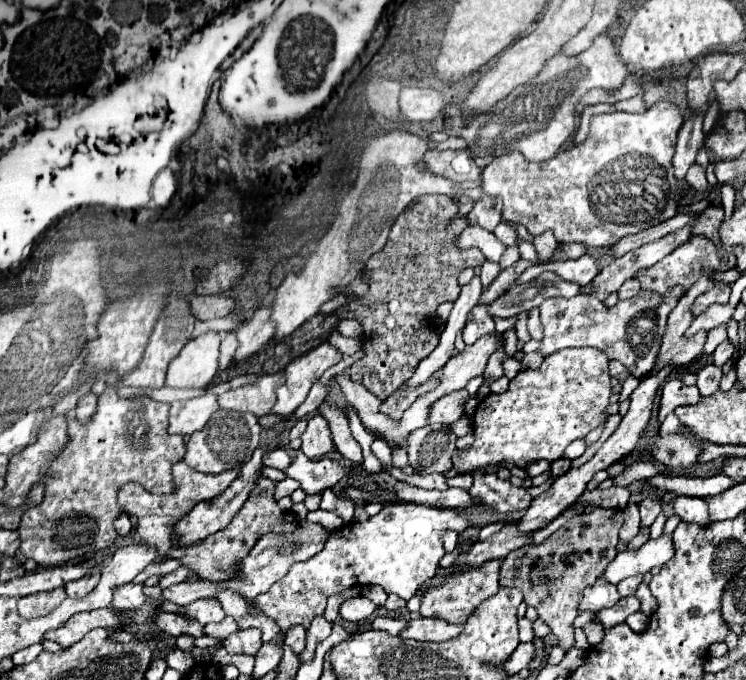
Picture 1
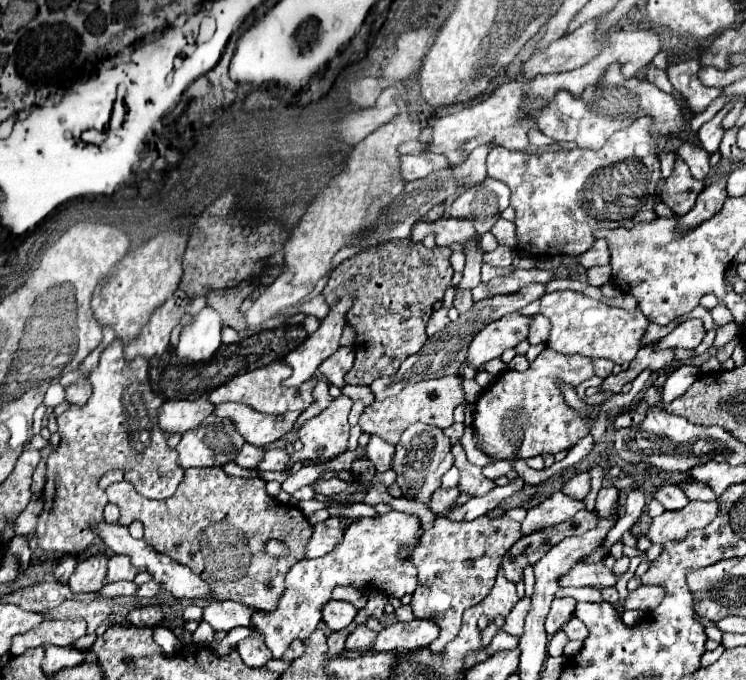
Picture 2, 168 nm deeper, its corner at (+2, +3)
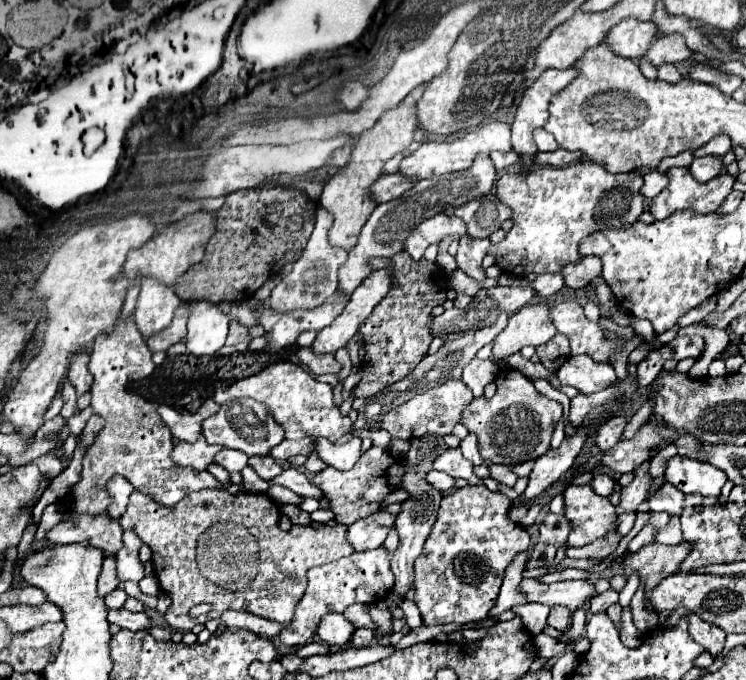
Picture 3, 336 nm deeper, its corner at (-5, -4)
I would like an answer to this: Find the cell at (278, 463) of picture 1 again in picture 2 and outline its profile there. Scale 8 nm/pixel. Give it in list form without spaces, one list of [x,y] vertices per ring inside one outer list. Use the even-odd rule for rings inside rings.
[[[246,443],[246,445],[240,449],[240,453],[236,455],[236,463],[242,465],[242,467],[256,469],[258,463],[262,461],[264,453],[266,453],[266,447],[256,447],[256,445],[248,445],[248,443]]]

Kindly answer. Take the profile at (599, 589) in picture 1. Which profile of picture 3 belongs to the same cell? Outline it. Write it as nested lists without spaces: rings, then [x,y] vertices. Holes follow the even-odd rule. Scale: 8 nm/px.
[[[526,603],[523,606],[515,606],[511,608],[517,616],[523,618],[523,624],[525,628],[531,632],[531,634],[541,634],[547,626],[547,616],[549,616],[549,606],[543,606],[539,603]]]

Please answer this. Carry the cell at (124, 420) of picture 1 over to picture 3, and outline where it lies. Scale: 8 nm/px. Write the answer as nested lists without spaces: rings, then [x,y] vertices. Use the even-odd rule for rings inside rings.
[[[133,316],[117,320],[111,332],[103,332],[93,342],[93,352],[89,360],[89,372],[93,374],[91,386],[91,406],[93,412],[105,418],[105,428],[99,432],[97,440],[89,446],[83,458],[81,480],[71,488],[73,512],[77,514],[101,514],[113,502],[107,492],[107,482],[111,476],[119,474],[137,492],[153,496],[159,504],[175,506],[179,500],[191,492],[205,488],[225,488],[227,492],[243,492],[241,484],[221,484],[209,472],[195,472],[189,466],[177,466],[171,460],[171,432],[157,414],[157,404],[141,398],[135,392],[129,392],[125,386],[135,378],[147,378],[155,370],[151,352],[135,328]]]

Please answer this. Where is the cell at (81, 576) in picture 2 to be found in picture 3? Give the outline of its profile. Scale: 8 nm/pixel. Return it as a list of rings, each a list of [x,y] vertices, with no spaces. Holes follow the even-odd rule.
[[[107,556],[105,562],[103,562],[103,570],[101,570],[101,576],[99,576],[99,584],[97,584],[99,596],[109,594],[117,586],[119,586],[119,580],[117,580],[117,572],[115,572],[115,558],[113,556]]]

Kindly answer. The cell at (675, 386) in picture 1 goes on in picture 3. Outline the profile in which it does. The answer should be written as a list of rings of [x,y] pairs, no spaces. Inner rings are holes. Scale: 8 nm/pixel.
[[[619,416],[609,418],[609,420],[601,426],[601,430],[597,430],[595,446],[597,446],[601,452],[605,452],[605,450],[609,450],[611,446],[615,446],[615,444],[619,442],[621,434],[623,434],[625,424],[627,424],[625,418],[619,418]]]

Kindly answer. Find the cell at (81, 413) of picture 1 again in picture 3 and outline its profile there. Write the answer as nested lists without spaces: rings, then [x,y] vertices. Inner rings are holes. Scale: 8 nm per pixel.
[[[79,352],[77,356],[73,356],[71,366],[69,366],[67,378],[73,382],[73,386],[77,390],[77,396],[85,394],[91,388],[91,384],[93,384],[93,376],[87,370],[87,362],[89,362],[89,354],[87,352]]]

